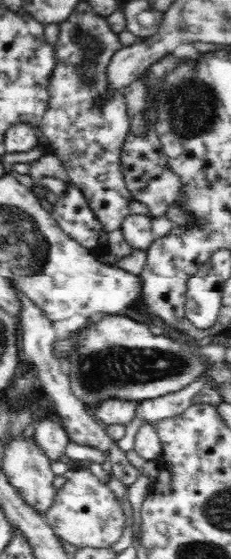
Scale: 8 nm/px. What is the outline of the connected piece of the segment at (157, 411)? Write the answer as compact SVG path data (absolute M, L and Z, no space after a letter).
M205 374L199 376L193 383L185 385L179 391L138 401L133 420L127 423L124 437L116 441L116 444L125 452L133 450L136 433L145 422L155 425L163 419L173 419L177 415L183 415L187 409L191 409L192 405L195 404L193 397L197 397L207 384L208 377Z

